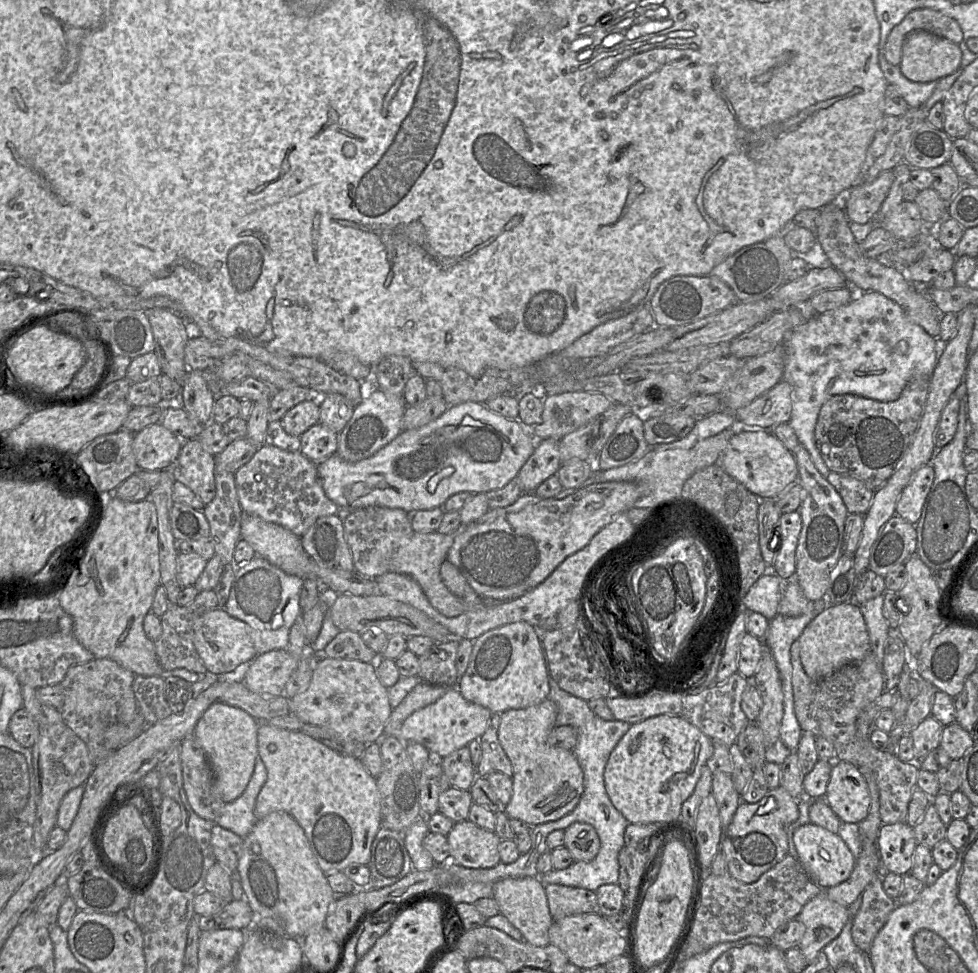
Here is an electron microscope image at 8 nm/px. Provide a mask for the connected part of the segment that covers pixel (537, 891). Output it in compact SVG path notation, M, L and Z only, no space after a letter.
M539 876L505 878L493 886L492 897L496 900L499 911L515 926L528 943L544 947L549 942L549 929L553 923L545 893L545 885Z

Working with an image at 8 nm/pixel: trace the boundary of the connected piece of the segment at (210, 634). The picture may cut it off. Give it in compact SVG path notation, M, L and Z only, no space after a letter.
M224 607L213 608L195 621L193 642L207 671L214 674L231 672L241 664L249 664L257 655L251 638L251 628L229 615Z

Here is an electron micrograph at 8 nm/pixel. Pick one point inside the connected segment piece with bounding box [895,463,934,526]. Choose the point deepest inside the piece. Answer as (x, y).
(909, 506)

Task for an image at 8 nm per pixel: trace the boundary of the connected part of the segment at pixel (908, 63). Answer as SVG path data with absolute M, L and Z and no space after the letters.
M912 31L903 46L900 64L903 75L927 83L953 74L960 67L960 45L926 31Z

